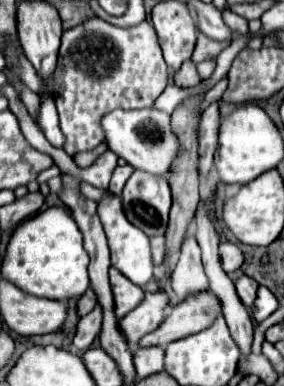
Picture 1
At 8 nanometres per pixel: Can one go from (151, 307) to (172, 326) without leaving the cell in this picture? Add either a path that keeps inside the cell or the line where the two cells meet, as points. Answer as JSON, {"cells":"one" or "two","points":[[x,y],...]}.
{"cells":"two","points":[[137,347],[138,342],[146,334],[152,333],[156,328],[160,327],[160,324],[165,320],[165,315],[169,313],[169,309],[172,306]]}

